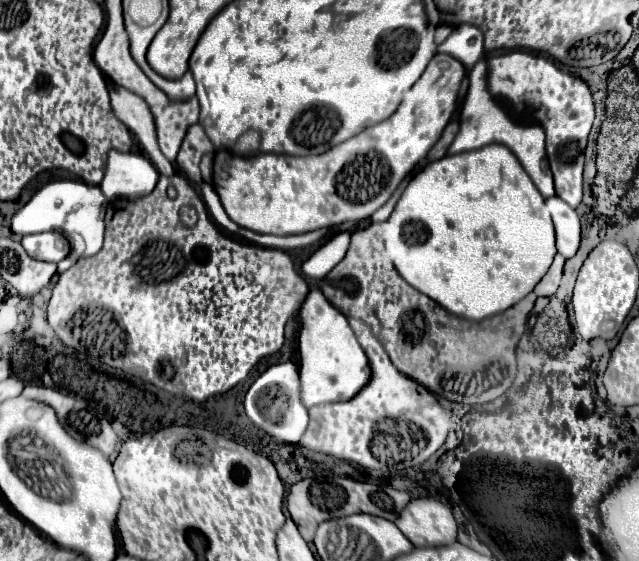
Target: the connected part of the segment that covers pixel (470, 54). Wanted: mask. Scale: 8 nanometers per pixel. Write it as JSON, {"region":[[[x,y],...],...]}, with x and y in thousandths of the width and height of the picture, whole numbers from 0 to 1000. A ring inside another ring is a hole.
{"region":[[[720,43],[692,78],[685,78],[685,93],[704,96],[726,111],[729,121],[739,121],[748,107],[757,103],[757,64],[745,46]]]}

